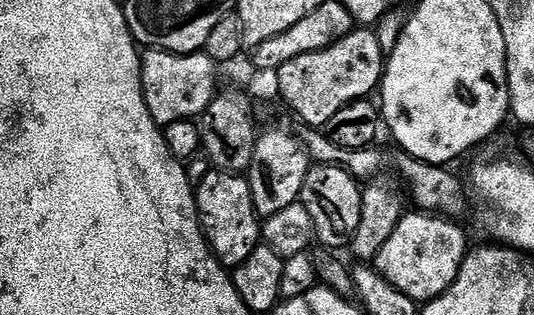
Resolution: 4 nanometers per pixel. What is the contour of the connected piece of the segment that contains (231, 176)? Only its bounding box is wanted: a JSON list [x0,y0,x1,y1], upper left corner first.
[195,171,262,267]

